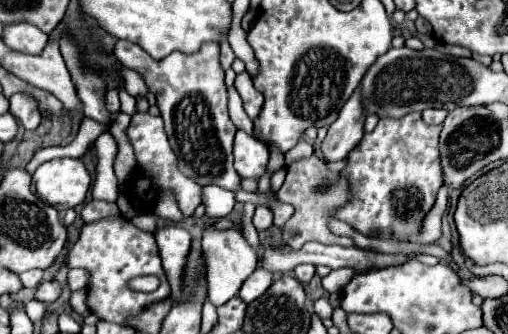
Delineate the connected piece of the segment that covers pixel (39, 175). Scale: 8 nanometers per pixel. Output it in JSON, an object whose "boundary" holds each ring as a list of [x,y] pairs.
{"boundary":[[[52,159],[34,171],[32,183],[40,201],[70,209],[84,203],[90,189],[90,175],[80,159]]]}

